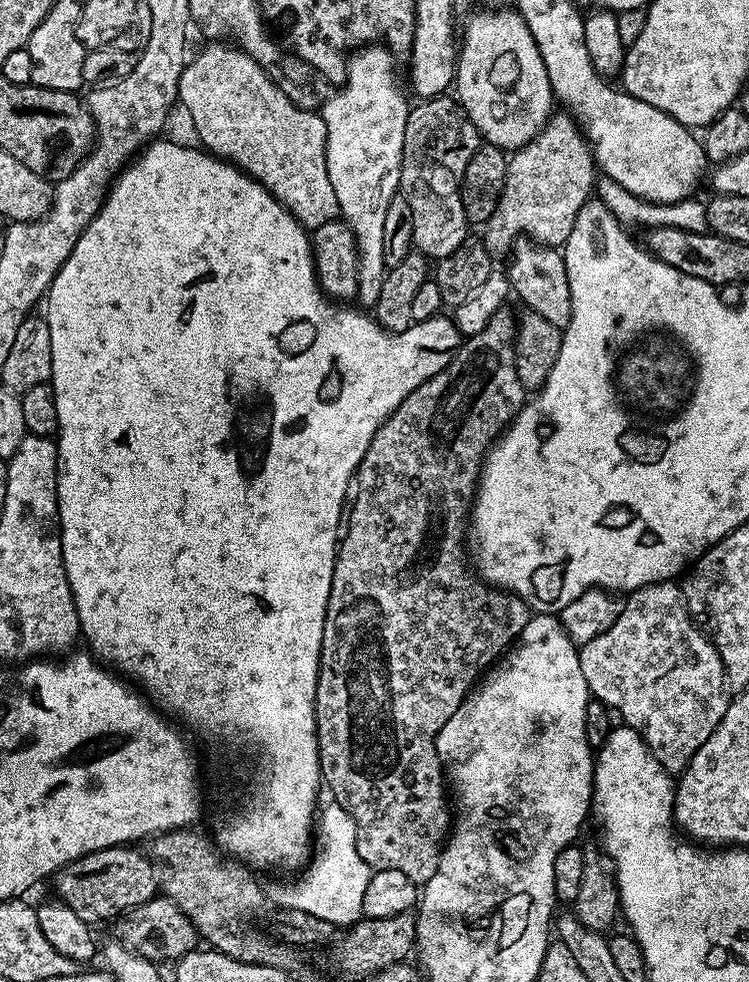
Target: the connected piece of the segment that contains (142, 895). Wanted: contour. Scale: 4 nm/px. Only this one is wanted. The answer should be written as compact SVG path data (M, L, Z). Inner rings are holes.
M132 846L103 848L59 868L54 877L59 903L70 906L89 926L96 926L99 920L115 921L128 909L155 900L158 895L156 869L143 851L136 850Z

